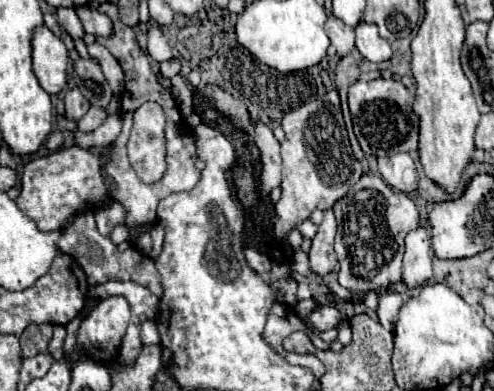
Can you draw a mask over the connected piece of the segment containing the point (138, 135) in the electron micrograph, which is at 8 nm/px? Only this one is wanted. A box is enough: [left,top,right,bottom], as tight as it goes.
[127,104,167,184]

